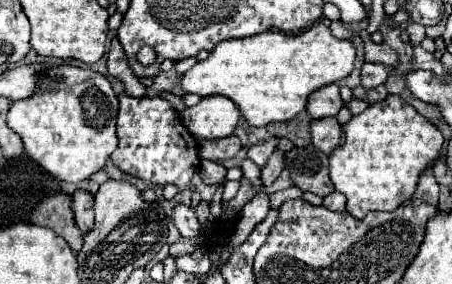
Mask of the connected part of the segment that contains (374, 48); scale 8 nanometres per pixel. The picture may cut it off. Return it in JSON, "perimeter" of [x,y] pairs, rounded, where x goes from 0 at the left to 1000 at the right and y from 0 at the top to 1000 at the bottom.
{"perimeter":[[[810,106],[792,113],[803,137],[803,165],[808,165],[808,215],[816,222],[847,222],[847,229],[874,229],[878,222],[878,187],[852,158],[852,151],[830,151],[821,144],[816,116]]]}

